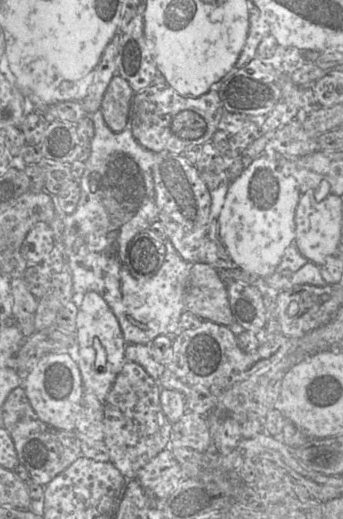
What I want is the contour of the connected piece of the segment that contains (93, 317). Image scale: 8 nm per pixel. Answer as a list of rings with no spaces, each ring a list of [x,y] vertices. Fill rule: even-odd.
[[[86,292],[76,317],[77,364],[84,390],[91,391],[104,404],[112,385],[121,371],[125,359],[126,342],[117,317],[101,295]]]

